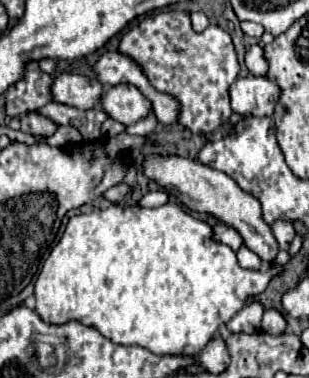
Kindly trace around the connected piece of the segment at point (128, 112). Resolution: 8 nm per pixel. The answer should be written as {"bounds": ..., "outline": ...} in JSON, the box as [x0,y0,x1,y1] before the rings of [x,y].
{"bounds":[101,83,151,125],"outline":[[[119,83],[119,85],[113,85],[111,89],[103,91],[101,107],[111,119],[115,119],[123,125],[131,125],[131,123],[143,119],[151,111],[149,99],[143,97],[141,91],[129,83]]]}

